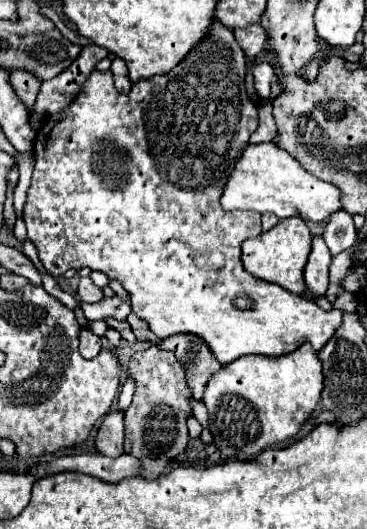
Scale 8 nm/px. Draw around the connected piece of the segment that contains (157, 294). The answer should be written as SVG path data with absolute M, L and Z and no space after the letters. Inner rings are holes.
M214 20L212 26L210 26L210 32L204 36L204 40L198 42L178 66L174 66L164 76L152 76L152 78L138 80L128 94L120 94L114 88L114 80L112 80L110 72L92 74L88 78L88 82L84 84L84 90L72 102L72 106L68 106L60 114L48 116L46 124L38 132L36 144L34 144L36 166L34 166L32 184L30 184L30 190L28 190L28 202L26 202L26 208L24 208L28 238L34 242L40 262L44 264L44 268L54 278L60 278L62 272L66 272L68 268L78 270L82 266L96 268L104 274L108 274L110 280L118 280L124 286L124 290L130 294L130 300L132 300L132 312L136 316L140 316L142 320L146 320L150 330L158 338L168 338L168 336L178 334L178 332L198 334L202 340L208 342L210 350L214 352L214 356L222 364L228 364L228 362L232 362L232 360L236 360L244 354L282 356L282 354L288 354L288 352L296 350L298 346L302 346L302 340L312 342L312 348L316 352L320 352L326 346L326 342L334 336L334 332L338 330L338 326L342 322L342 316L344 316L342 310L334 308L334 310L326 312L326 310L318 308L314 302L308 302L304 296L296 296L296 294L284 290L282 286L262 282L262 280L250 276L242 268L240 244L246 238L254 238L262 232L260 214L258 212L226 212L226 210L222 210L218 198L220 198L220 190L224 188L224 178L228 178L232 166L238 162L240 154L248 146L250 134L258 128L256 104L250 100L250 96L246 92L246 86L244 86L246 64L248 64L246 54L238 46L238 42L234 38L234 32L226 26L222 26L218 20ZM188 142L192 142L192 178L188 178L188 170L184 170L184 166L180 166L180 162L184 162L184 146L188 146Z

